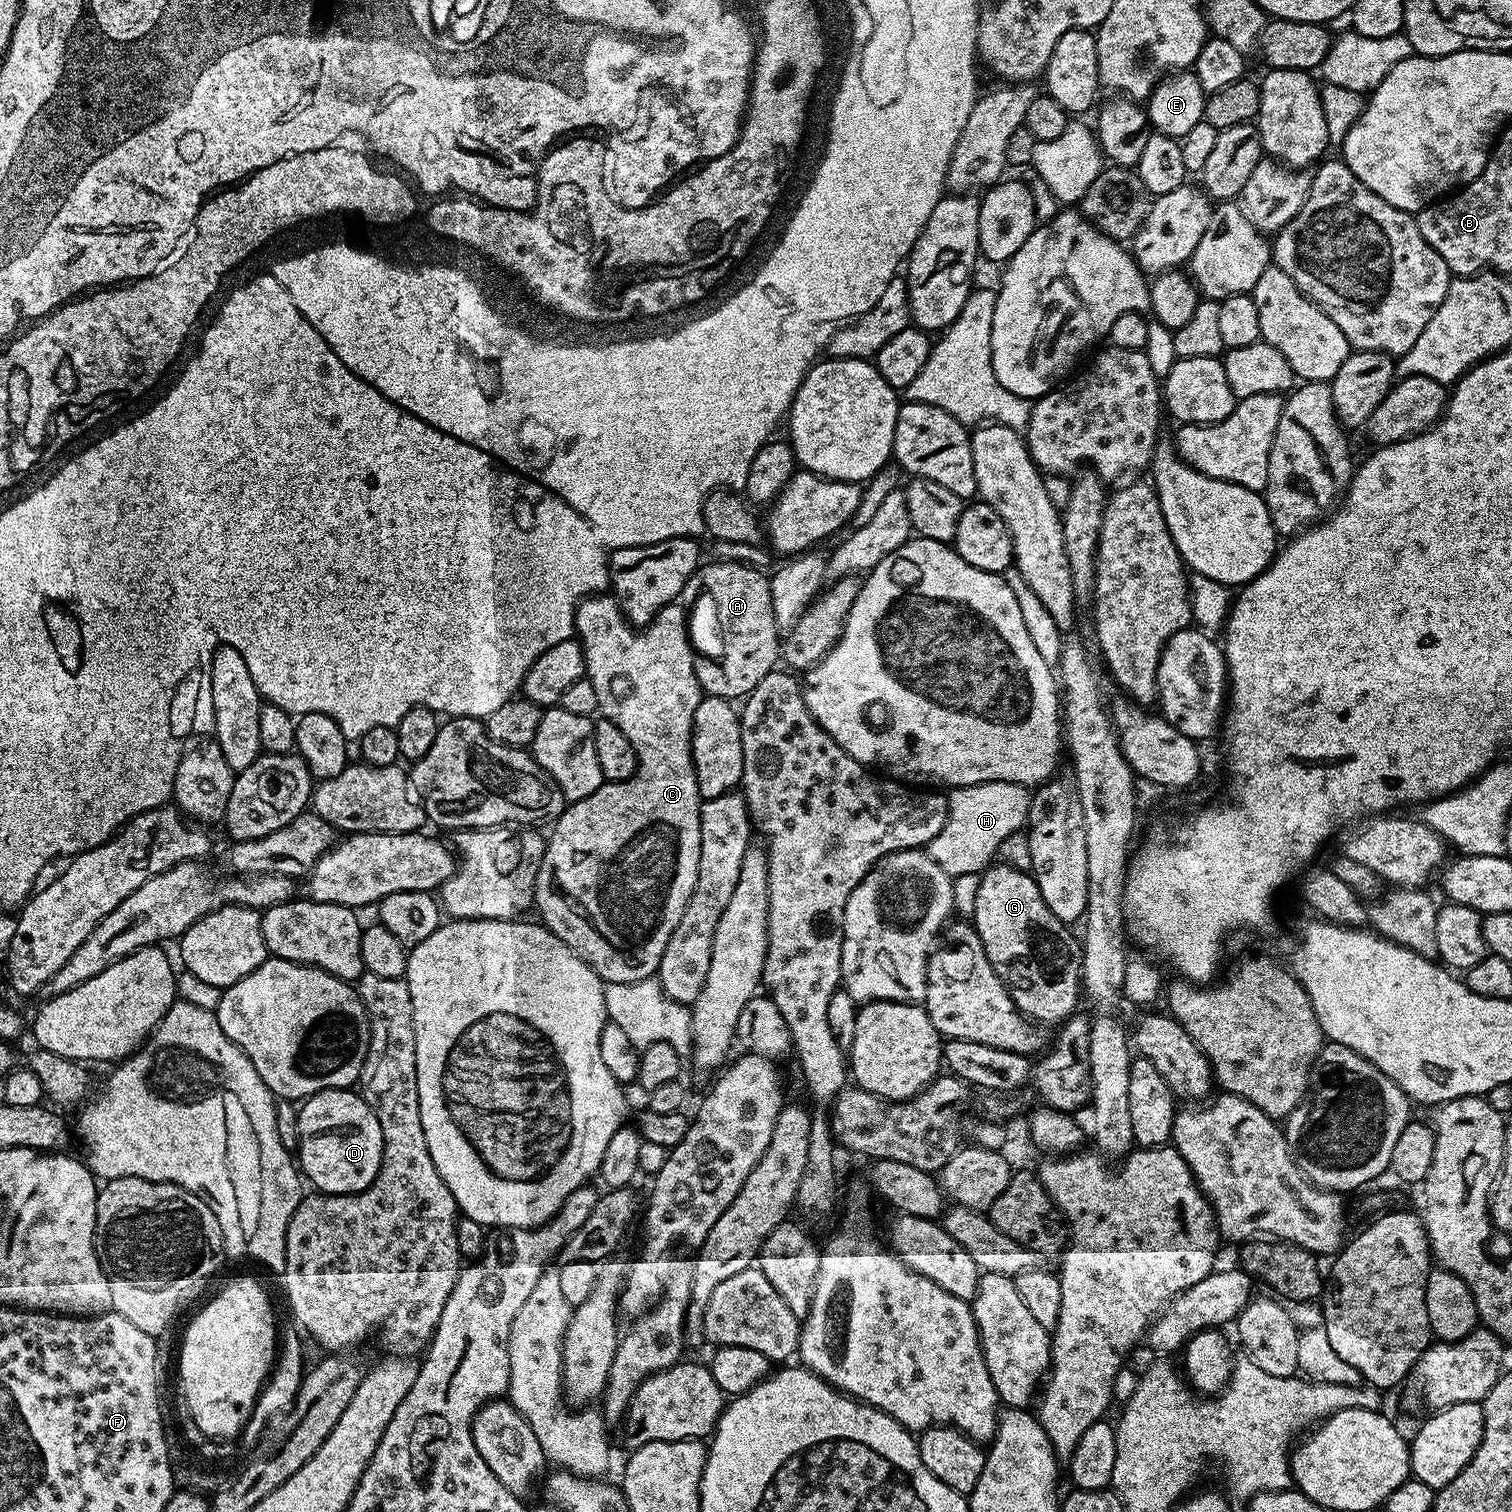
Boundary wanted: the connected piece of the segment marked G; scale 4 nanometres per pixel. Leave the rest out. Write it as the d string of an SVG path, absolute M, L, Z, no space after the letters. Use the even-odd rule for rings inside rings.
M1001 862L993 863L991 866L984 869L982 875L979 877L980 885L976 888L976 901L972 904L972 917L970 917L971 923L976 929L978 938L982 942L984 947L984 953L986 958L994 966L994 970L998 973L1001 980L1008 985L1011 994L1012 1001L1016 1003L1016 1008L1020 1012L1024 1013L1029 1020L1041 1025L1059 1026L1068 1019L1069 1016L1073 1015L1077 1011L1076 1003L1082 1000L1082 983L1081 983L1081 941L1071 932L1069 925L1065 921L1059 920L1057 916L1050 910L1050 906L1046 906L1046 902L1042 898L1042 894L1038 890L1036 880L1027 871L1024 872L1020 868L1011 868L1008 864L1000 864Z

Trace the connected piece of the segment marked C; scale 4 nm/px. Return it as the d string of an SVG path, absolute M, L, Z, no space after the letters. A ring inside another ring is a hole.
M593 594L591 596L585 596L580 601L580 605L576 607L576 630L574 633L575 639L580 641L582 650L584 651L584 667L586 669L586 678L590 682L590 686L594 686L598 697L598 712L601 717L610 722L614 722L614 726L618 726L618 730L622 730L622 734L626 734L626 738L630 738L630 746L634 746L634 754L636 755L636 773L632 775L628 780L622 782L605 782L600 785L598 790L594 790L594 794L590 794L586 798L577 800L569 803L565 807L562 815L551 825L550 831L547 833L546 843L544 846L544 857L540 863L540 869L538 870L538 878L536 879L536 890L534 893L534 908L535 911L540 911L539 919L542 921L545 928L548 928L557 938L564 943L567 948L571 948L576 955L581 956L589 966L598 973L600 979L605 984L613 984L614 982L638 982L639 980L645 980L648 976L656 976L660 967L660 959L662 954L666 950L666 942L670 942L670 934L674 934L674 926L678 926L678 922L682 918L682 914L686 910L686 906L690 902L690 894L694 894L694 882L698 882L698 858L700 857L700 843L702 842L702 830L700 829L700 791L698 790L698 778L696 777L696 771L694 770L694 762L692 761L692 723L694 722L694 710L698 710L702 699L702 689L698 678L696 677L696 671L694 670L694 649L690 639L690 631L688 632L688 624L690 625L689 617L680 609L679 603L673 602L667 604L660 613L651 620L650 623L640 627L629 624L628 620L622 614L622 610L618 606L616 597L611 594Z

